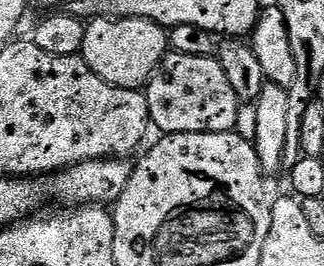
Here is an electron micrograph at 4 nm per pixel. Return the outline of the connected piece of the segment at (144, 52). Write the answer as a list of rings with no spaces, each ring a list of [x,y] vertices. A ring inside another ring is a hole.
[[[100,17],[87,25],[82,58],[105,83],[122,89],[142,90],[169,52],[169,33],[149,19]]]

